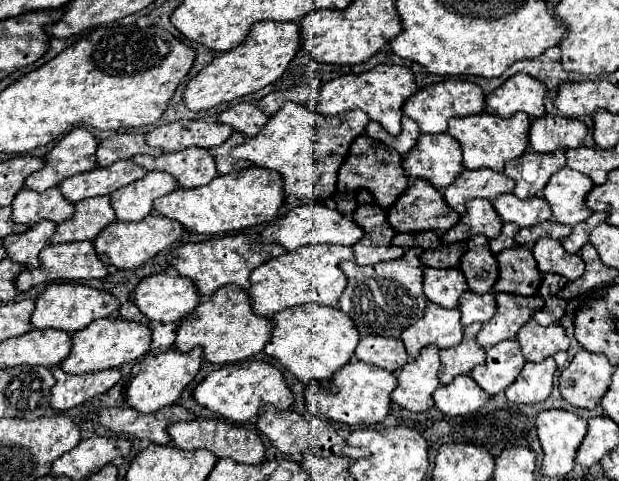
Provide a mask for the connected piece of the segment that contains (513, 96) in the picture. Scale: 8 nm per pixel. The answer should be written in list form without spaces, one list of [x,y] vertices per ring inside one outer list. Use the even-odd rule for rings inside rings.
[[[517,73],[487,95],[487,113],[511,117],[513,113],[523,111],[529,117],[543,117],[547,91],[549,89],[541,81],[533,79],[531,75]]]

